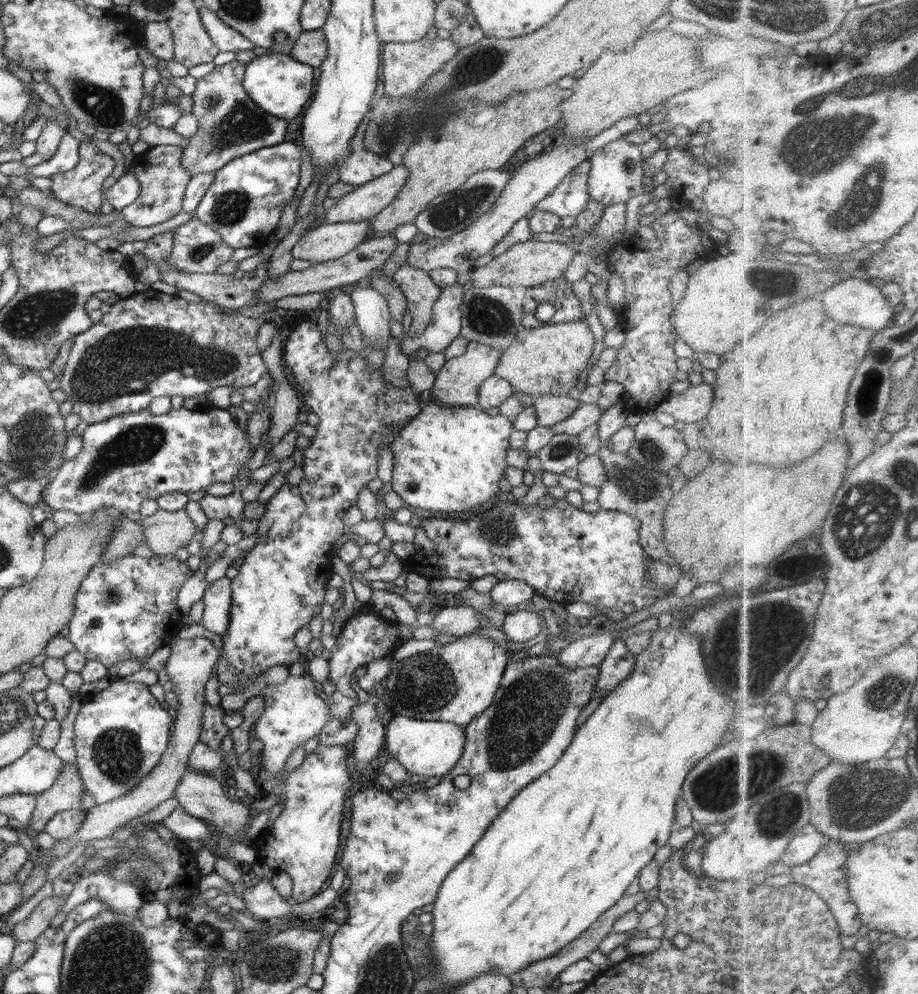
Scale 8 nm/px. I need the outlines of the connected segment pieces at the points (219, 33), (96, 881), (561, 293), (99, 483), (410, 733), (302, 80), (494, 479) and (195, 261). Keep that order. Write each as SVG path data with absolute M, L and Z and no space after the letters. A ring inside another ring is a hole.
M204 5L200 7L200 20L210 38L218 47L219 52L238 53L242 50L253 50L255 48L254 43L249 38L222 22L216 13Z
M97 871L80 874L74 880L74 888L60 908L60 914L70 914L76 906L90 900L100 898L110 904L115 911L138 910L144 904L140 889L128 881L118 881L108 871Z
M564 278L546 281L544 284L530 287L526 290L523 304L522 324L526 329L574 322L584 319L586 313L582 310L582 303L571 288L571 284ZM543 302L552 304L556 311L547 321L536 319L536 308Z
M199 407L172 409L166 414L152 414L150 409L137 413L114 415L104 422L90 424L81 436L83 446L72 460L58 467L57 474L44 485L42 499L55 511L67 510L74 514L90 514L100 507L120 512L130 520L139 520L140 506L146 498L168 493L206 491L214 482L232 482L242 466L247 466L254 456L248 435L240 429L227 409Z
M390 715L385 722L384 748L406 769L409 775L441 776L450 772L464 752L464 727L450 722L416 720L402 715Z
M266 52L246 65L243 88L262 111L280 119L292 120L303 114L306 102L313 96L317 74L313 66L298 62L290 54Z
M428 401L424 408L392 441L391 450L394 456L392 491L398 493L409 508L424 508L430 512L454 512L454 510L470 510L474 506L496 501L501 490L499 480L506 471L506 452L510 448L508 439L513 422L498 413L488 415L480 407L440 405L436 401Z
M194 218L175 230L168 264L190 273L216 273L218 266L232 258L233 252L220 235Z

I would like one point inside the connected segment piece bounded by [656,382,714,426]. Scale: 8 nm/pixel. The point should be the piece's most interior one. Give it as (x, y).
(694, 404)

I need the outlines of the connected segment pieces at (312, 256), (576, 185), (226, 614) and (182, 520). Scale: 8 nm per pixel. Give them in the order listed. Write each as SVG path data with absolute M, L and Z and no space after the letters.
M367 222L322 224L316 230L310 230L292 246L292 256L298 260L326 262L355 249L366 240L370 231Z
M587 160L573 168L544 200L538 202L538 210L550 211L560 218L578 217L591 199L587 183L590 167L591 163Z
M223 577L208 585L202 602L206 606L202 615L202 626L214 634L226 635L231 610L231 580Z
M158 509L140 520L144 543L158 556L174 556L180 548L187 547L196 534L196 525L185 509L168 512Z

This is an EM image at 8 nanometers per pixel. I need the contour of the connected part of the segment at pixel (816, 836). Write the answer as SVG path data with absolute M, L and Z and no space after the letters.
M810 824L794 838L792 845L784 853L781 863L795 867L814 859L828 843L828 837L815 824Z

